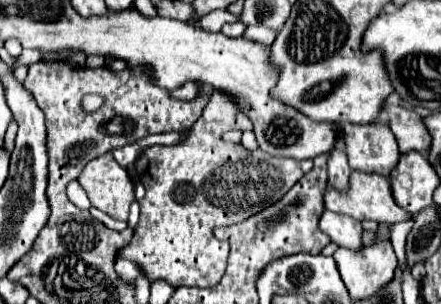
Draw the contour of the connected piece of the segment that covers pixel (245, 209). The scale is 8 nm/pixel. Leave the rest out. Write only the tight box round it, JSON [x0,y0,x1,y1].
[119,89,303,287]

